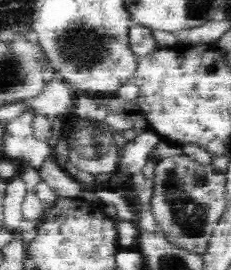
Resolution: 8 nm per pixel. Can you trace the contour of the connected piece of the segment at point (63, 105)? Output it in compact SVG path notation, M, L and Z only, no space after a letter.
M58 78L51 82L51 86L39 94L37 98L29 99L31 105L37 109L37 115L43 113L51 118L54 114L61 112L67 114L71 107L73 93L61 83Z

